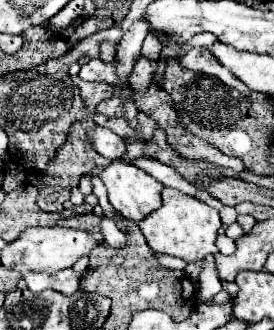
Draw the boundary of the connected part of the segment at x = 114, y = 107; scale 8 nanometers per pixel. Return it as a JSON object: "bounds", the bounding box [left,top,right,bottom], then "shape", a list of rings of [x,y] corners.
{"bounds":[96,95,124,117],"shape":[[[114,95],[110,101],[104,101],[96,107],[96,113],[102,113],[106,117],[122,117],[124,111],[122,111],[122,101],[118,99],[118,95]]]}

